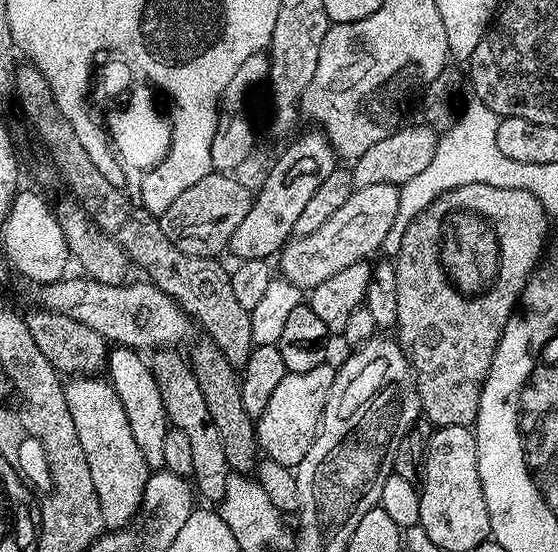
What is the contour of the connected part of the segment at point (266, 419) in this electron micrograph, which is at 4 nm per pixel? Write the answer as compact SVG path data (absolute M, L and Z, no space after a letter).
M325 362L305 372L289 372L278 382L274 394L270 394L270 402L266 402L266 410L255 421L254 431L259 451L272 463L300 464L316 441L336 377L336 368L330 364Z

